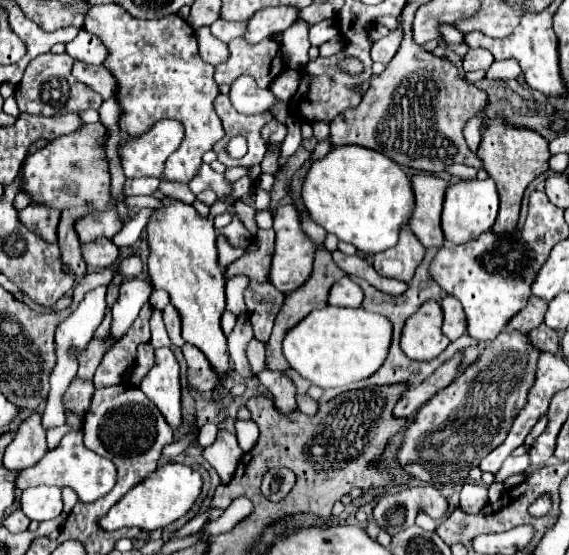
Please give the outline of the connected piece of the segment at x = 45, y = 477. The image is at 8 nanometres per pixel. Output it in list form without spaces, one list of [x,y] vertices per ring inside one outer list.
[[[66,412],[66,424],[72,426],[74,430],[70,430],[58,448],[54,450],[48,450],[44,454],[44,458],[34,464],[34,468],[26,468],[20,472],[18,480],[16,480],[16,488],[18,490],[26,490],[26,488],[32,488],[32,486],[40,486],[40,484],[46,484],[46,486],[58,486],[58,488],[72,488],[80,502],[94,502],[98,500],[100,496],[108,494],[114,484],[116,484],[116,468],[114,468],[114,462],[104,458],[104,456],[98,456],[96,452],[90,452],[86,446],[84,446],[84,440],[82,440],[82,418],[76,414],[76,412]]]

